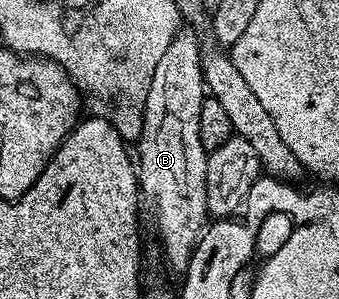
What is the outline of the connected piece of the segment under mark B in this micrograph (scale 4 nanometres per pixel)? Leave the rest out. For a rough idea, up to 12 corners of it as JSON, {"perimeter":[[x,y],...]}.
{"perimeter":[[199,36],[152,73],[136,141],[170,267],[207,226]]}

